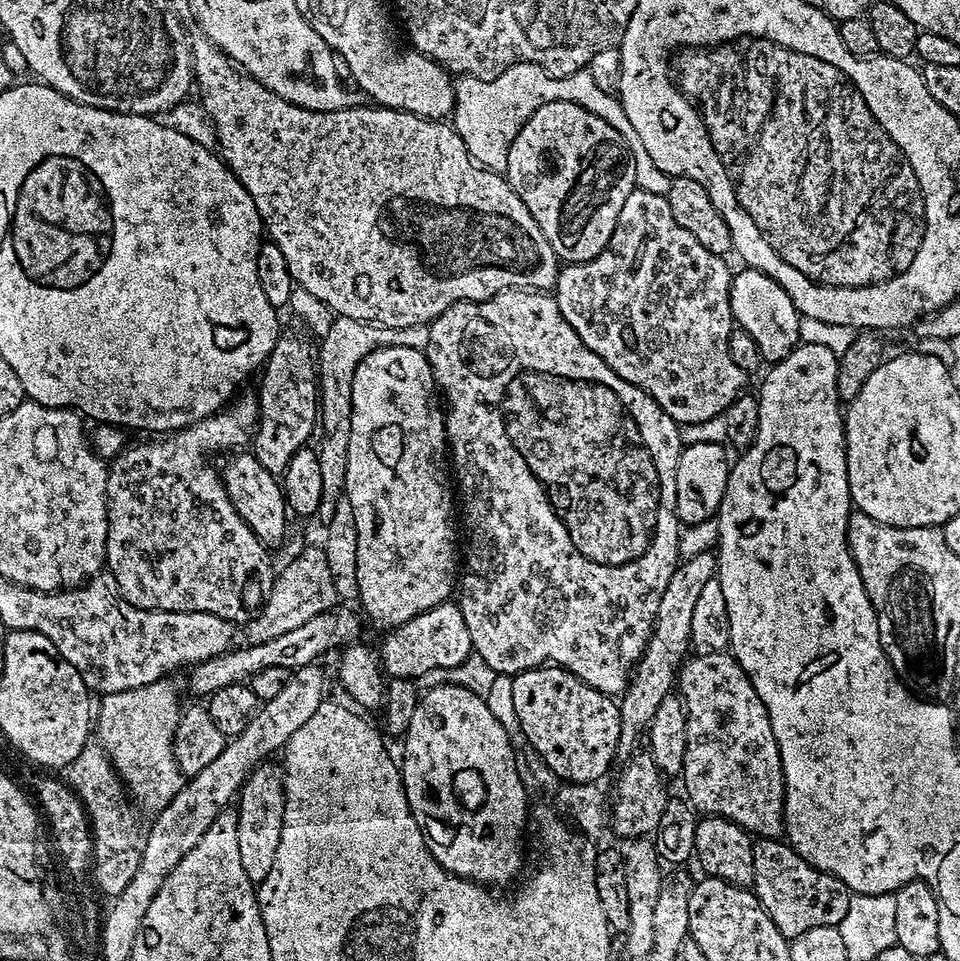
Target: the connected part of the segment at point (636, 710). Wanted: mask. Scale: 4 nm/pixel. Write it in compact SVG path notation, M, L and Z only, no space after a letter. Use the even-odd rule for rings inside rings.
M706 551L677 563L674 574L670 574L670 582L666 582L666 591L662 594L662 602L658 602L658 614L654 621L652 636L644 648L644 654L636 662L635 669L628 681L626 691L619 697L620 705L620 748L626 750L636 740L636 735L643 733L652 723L658 706L662 706L662 698L673 691L678 680L678 673L689 655L688 648L692 644L692 623L694 622L694 606L706 582L717 579L718 556L715 551Z

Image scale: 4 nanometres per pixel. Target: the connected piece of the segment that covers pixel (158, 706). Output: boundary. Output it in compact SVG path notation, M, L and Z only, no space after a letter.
M165 678L153 684L138 686L134 690L109 692L101 699L104 700L101 704L99 701L94 716L94 732L104 747L105 755L119 776L120 783L141 809L164 808L186 783L186 777L176 764L172 749L182 703L170 681Z

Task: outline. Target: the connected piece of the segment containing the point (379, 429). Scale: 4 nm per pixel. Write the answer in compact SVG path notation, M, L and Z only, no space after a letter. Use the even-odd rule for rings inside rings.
M378 348L372 355L365 357L364 363L358 365L356 373L353 378L352 386L352 416L349 418L350 422L350 438L349 438L349 464L343 469L344 473L344 492L346 497L346 503L351 508L354 514L354 522L356 523L356 577L358 578L358 590L360 591L359 603L364 604L364 608L368 612L372 612L372 616L376 620L392 620L391 622L403 622L408 620L413 614L417 612L428 612L435 604L445 603L446 598L452 592L452 492L454 496L454 488L448 484L444 484L444 460L446 464L446 412L442 407L441 401L435 400L432 397L432 391L437 391L438 385L434 377L432 377L431 371L428 367L428 357L422 354L418 349L406 349L406 348Z

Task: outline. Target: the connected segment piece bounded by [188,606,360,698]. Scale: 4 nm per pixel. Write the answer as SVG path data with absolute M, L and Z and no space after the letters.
M338 606L333 610L326 610L314 618L310 618L295 630L289 630L273 640L258 645L243 645L242 648L232 648L222 655L212 656L202 663L195 665L189 672L188 686L191 692L201 698L206 698L224 686L230 686L249 679L258 670L278 666L295 670L304 665L315 663L320 655L338 647L351 645L360 636L360 620L351 612L351 607Z

